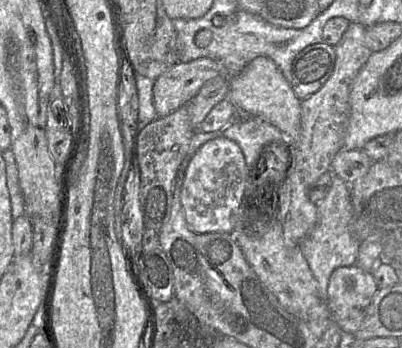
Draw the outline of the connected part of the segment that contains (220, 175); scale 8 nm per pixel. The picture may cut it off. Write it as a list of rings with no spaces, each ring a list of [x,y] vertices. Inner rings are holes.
[[[223,135],[209,140],[199,147],[186,167],[180,192],[185,220],[192,231],[199,234],[210,232],[232,233],[233,215],[241,206],[244,192],[251,187],[248,169],[241,148],[237,143]]]

